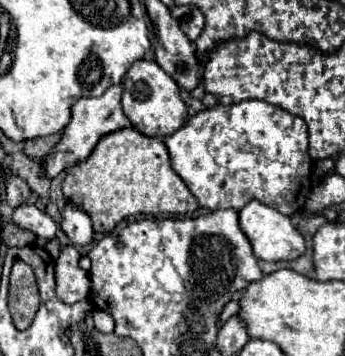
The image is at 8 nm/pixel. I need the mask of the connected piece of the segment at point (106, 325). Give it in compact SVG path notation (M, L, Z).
M95 309L93 311L93 319L95 319L95 329L101 333L113 333L115 329L115 321L111 317L111 313L103 311L103 309Z

